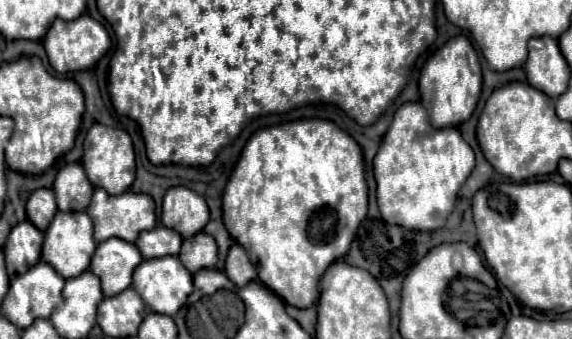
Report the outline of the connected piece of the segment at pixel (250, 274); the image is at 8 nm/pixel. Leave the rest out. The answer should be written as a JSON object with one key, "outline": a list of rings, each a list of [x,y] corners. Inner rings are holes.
{"outline":[[[232,244],[230,252],[226,256],[226,276],[236,286],[244,286],[250,280],[256,280],[256,270],[254,270],[252,262],[248,260],[248,256],[240,244]]]}

